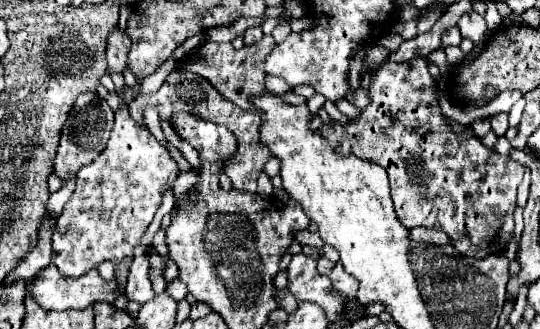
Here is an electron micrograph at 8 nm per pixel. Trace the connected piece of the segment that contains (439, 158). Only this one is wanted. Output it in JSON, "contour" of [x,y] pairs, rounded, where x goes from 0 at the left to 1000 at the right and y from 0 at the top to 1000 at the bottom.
{"contour":[[[763,179],[763,191],[715,191],[707,198],[689,246],[685,246],[685,295],[689,313],[670,337],[663,368],[648,368],[644,380],[619,386],[600,380],[593,404],[622,459],[648,459],[652,471],[667,471],[667,483],[681,483],[689,495],[704,495],[722,544],[730,635],[741,678],[752,696],[770,684],[793,696],[815,696],[833,720],[833,739],[859,775],[896,787],[904,775],[926,775],[937,763],[948,702],[952,702],[952,635],[956,635],[956,574],[967,556],[970,508],[915,465],[896,447],[893,429],[878,410],[874,392],[844,410],[819,362],[815,319],[804,283],[804,240],[793,222],[789,179]]]}

